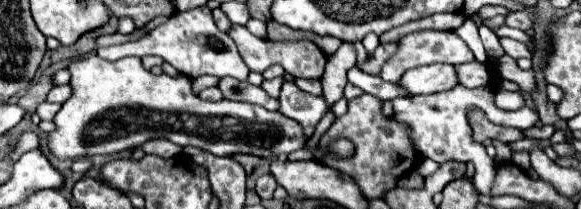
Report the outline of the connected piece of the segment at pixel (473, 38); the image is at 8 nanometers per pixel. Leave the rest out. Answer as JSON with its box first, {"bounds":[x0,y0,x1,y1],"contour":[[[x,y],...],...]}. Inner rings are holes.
{"bounds":[456,16,497,66],"contour":[[[464,16],[464,24],[456,30],[456,34],[470,46],[470,50],[474,52],[474,56],[476,56],[478,62],[484,62],[486,66],[488,66],[489,63],[490,66],[496,64],[497,60],[488,56],[488,54],[484,52],[484,46],[482,46],[482,42],[480,42],[478,26],[476,26],[474,16]]]}

